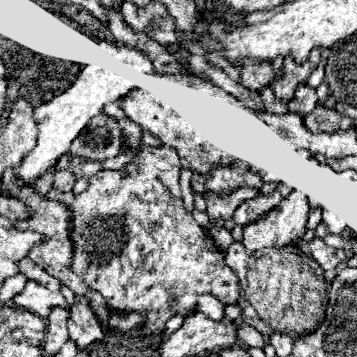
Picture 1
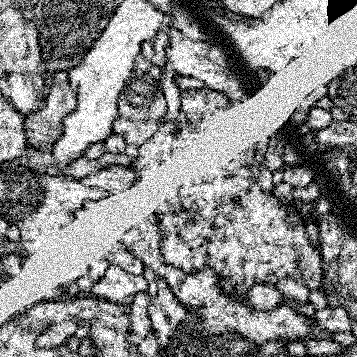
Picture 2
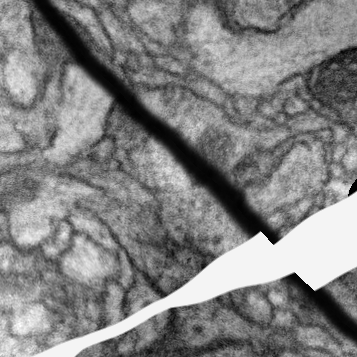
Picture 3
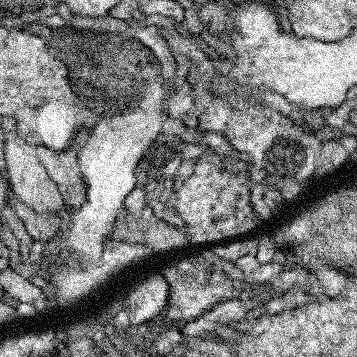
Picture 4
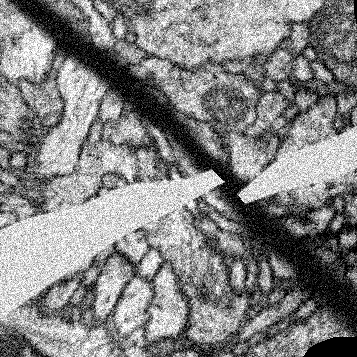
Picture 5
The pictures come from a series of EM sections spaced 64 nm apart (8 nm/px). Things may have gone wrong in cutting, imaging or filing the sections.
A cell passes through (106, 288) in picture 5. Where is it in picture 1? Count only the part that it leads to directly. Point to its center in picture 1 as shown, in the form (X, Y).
(36, 299)

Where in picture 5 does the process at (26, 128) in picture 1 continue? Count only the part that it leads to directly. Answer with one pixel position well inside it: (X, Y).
(46, 100)

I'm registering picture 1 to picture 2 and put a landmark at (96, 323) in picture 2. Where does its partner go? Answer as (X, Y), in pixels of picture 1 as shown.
(14, 334)

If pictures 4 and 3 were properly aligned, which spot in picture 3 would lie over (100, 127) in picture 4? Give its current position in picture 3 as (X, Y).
(68, 75)

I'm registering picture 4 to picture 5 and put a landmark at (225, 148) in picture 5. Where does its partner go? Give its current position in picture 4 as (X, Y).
(279, 192)

